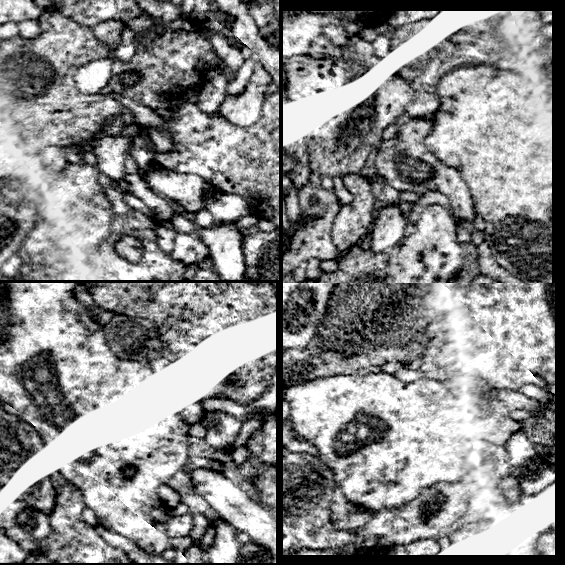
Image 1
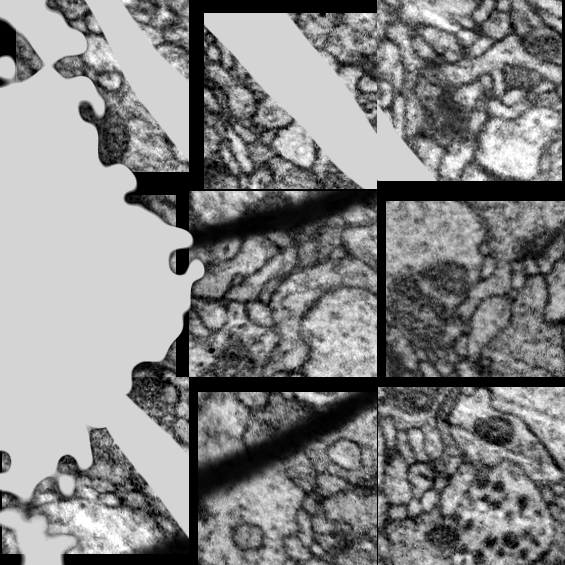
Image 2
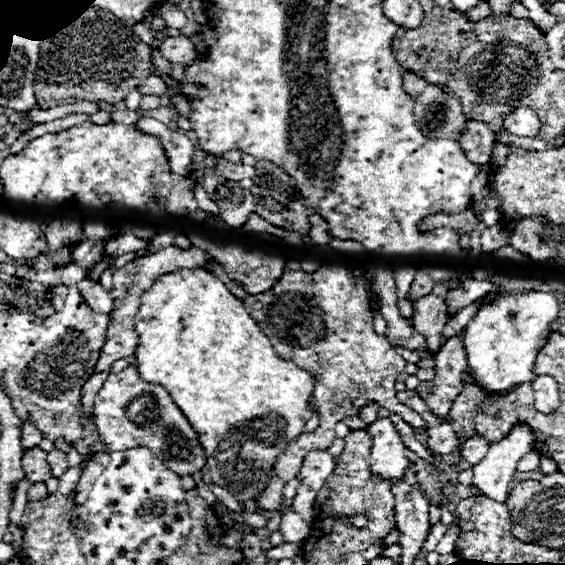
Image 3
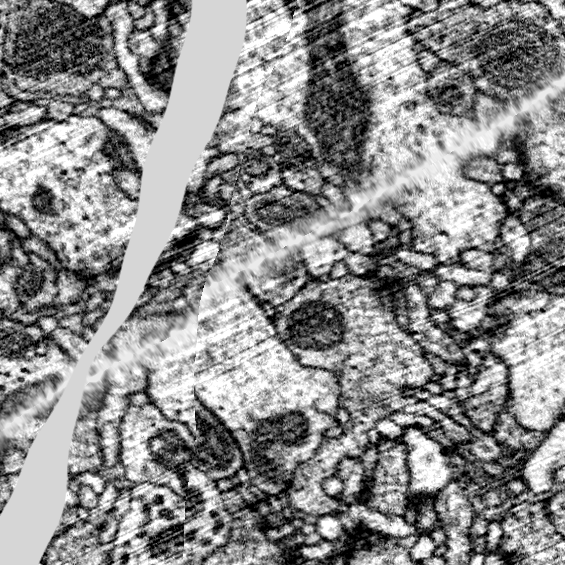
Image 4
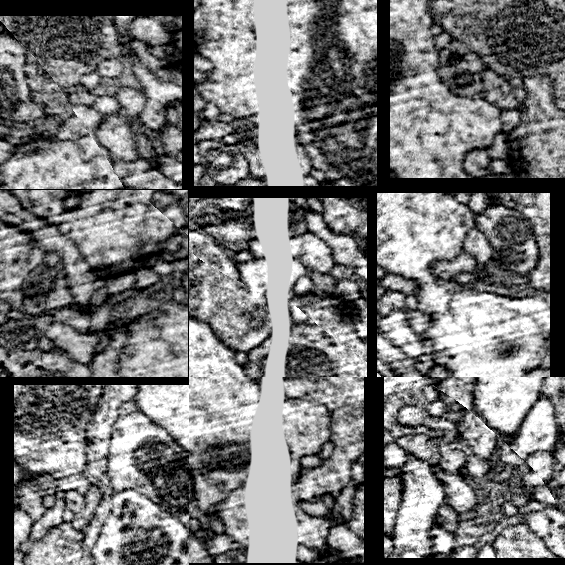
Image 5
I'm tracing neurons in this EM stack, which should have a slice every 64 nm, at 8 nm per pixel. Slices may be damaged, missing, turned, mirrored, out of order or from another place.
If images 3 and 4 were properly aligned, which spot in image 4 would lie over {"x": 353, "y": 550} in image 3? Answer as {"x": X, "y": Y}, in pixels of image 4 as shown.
{"x": 395, "y": 553}

